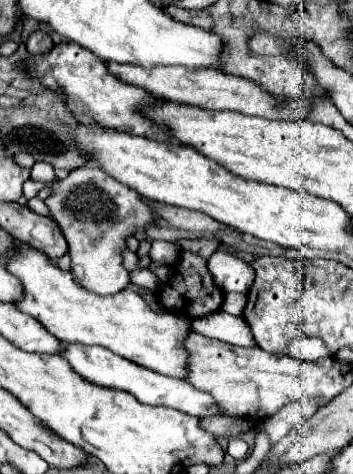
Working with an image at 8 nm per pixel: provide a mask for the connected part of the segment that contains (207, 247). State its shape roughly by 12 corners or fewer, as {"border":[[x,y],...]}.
{"border":[[181,240],[179,246],[205,260],[219,248],[217,240]]}

